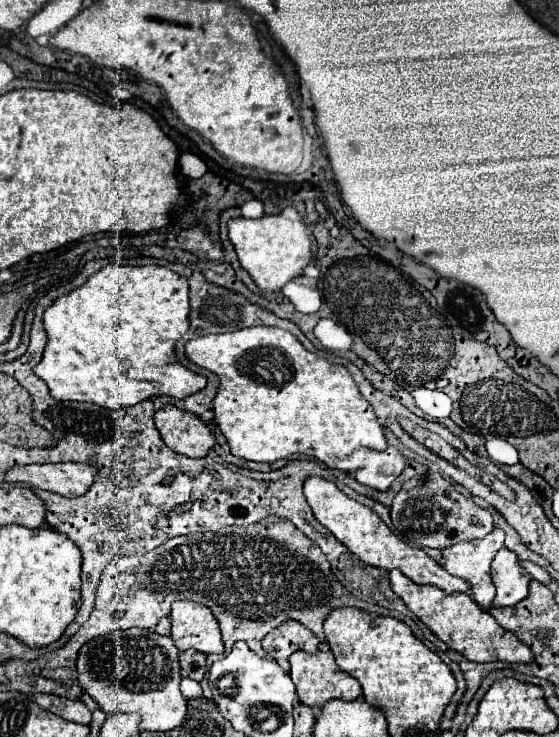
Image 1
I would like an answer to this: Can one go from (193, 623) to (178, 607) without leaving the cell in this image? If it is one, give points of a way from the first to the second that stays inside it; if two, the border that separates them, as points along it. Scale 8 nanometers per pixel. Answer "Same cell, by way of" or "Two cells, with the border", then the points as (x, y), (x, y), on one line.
Same cell, by way of (188, 615)

